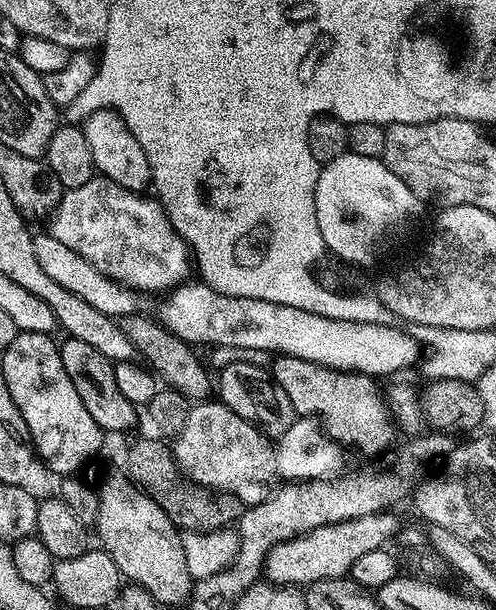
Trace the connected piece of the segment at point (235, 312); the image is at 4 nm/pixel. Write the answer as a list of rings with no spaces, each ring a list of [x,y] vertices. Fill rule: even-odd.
[[[197,280],[194,281],[194,286],[190,284],[183,284],[177,289],[174,289],[172,293],[168,295],[169,298],[165,302],[165,307],[161,310],[159,315],[160,321],[168,330],[177,334],[183,341],[192,344],[194,347],[202,348],[201,346],[226,346],[229,350],[270,350],[270,355],[276,356],[279,354],[286,354],[287,356],[299,356],[303,360],[311,360],[315,364],[320,366],[326,366],[332,370],[352,370],[358,374],[367,374],[370,376],[378,376],[377,374],[395,374],[391,376],[397,376],[400,370],[405,370],[413,361],[417,358],[417,342],[409,334],[404,334],[401,330],[396,330],[393,326],[385,326],[381,322],[352,322],[351,320],[335,320],[334,318],[328,318],[327,316],[319,316],[315,312],[303,312],[303,308],[291,308],[287,304],[271,304],[271,300],[255,300],[254,298],[248,298],[247,296],[227,296],[226,294],[220,294],[205,285],[204,282]]]

